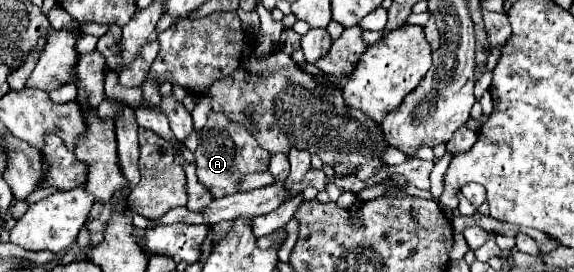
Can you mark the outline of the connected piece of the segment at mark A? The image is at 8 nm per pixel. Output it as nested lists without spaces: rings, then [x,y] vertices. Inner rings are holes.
[[[211,111],[207,117],[207,125],[197,133],[199,147],[195,151],[197,159],[197,177],[199,181],[213,193],[213,197],[225,197],[233,189],[237,191],[239,179],[247,173],[267,171],[269,167],[269,151],[259,147],[255,137],[247,131],[245,125],[227,119],[223,113]]]

